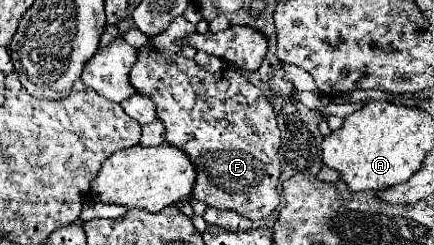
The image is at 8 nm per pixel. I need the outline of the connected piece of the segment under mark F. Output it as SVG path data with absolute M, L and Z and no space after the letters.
M180 16L176 18L176 22L172 22L172 26L168 26L166 32L154 36L144 46L140 46L136 62L130 70L130 84L138 94L144 94L154 102L156 118L166 128L164 144L182 150L194 164L196 182L190 196L194 200L202 200L206 206L218 210L234 210L250 220L262 220L270 216L274 208L280 204L280 194L276 188L280 178L280 160L278 160L280 130L276 126L276 114L272 110L270 100L262 94L262 90L250 84L242 72L232 68L206 72L194 60L184 58L182 40L194 32L196 26Z

